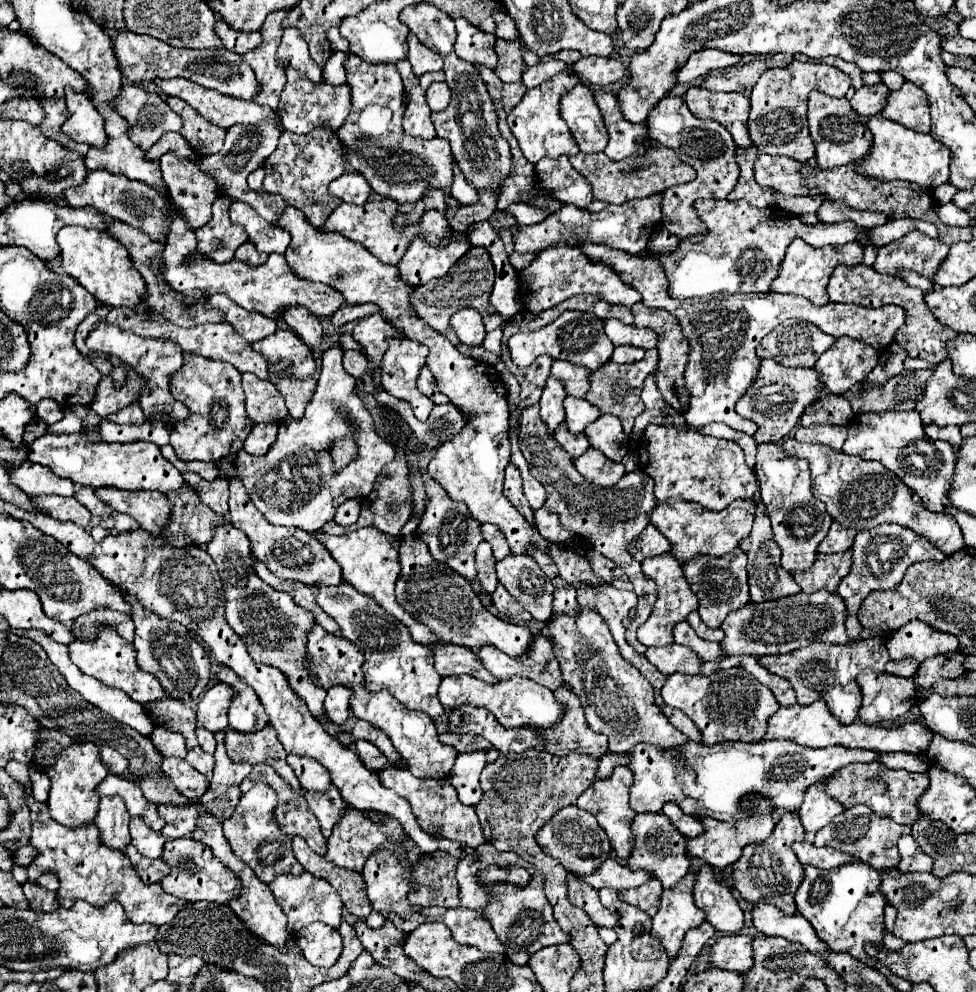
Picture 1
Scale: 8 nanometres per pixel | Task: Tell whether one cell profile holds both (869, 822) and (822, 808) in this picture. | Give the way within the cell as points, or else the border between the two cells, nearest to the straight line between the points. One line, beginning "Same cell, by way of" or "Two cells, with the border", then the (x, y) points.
Two cells, with the border (812, 841), (815, 839), (816, 832), (819, 829), (832, 822), (838, 814), (845, 812), (845, 809)

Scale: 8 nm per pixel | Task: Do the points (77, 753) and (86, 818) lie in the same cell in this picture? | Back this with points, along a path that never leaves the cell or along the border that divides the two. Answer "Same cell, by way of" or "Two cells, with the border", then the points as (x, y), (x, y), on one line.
Same cell, by way of (71, 791)

